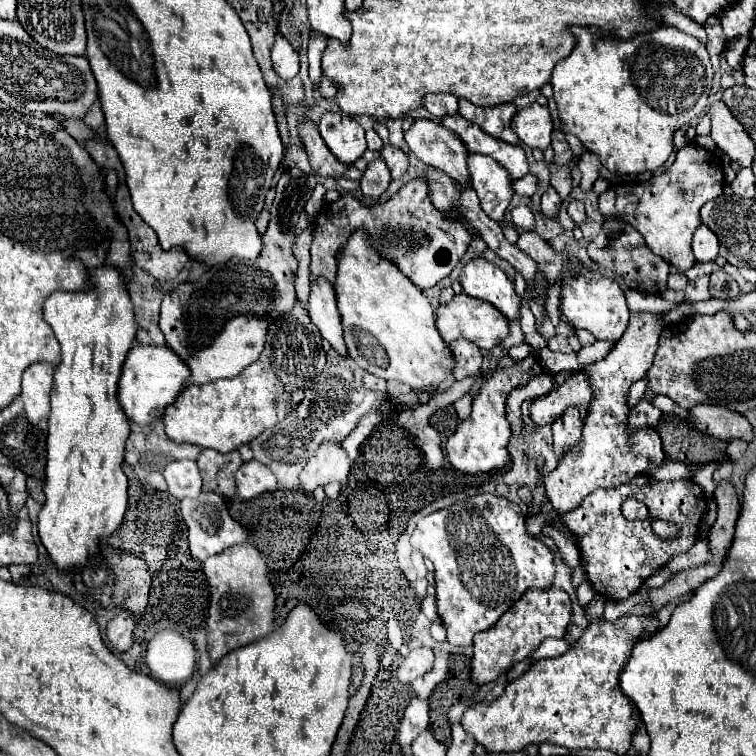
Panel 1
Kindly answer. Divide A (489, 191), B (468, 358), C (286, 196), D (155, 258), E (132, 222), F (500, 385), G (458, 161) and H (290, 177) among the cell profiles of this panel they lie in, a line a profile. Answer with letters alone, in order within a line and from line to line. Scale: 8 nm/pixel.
A
B
C H
D E
F
G

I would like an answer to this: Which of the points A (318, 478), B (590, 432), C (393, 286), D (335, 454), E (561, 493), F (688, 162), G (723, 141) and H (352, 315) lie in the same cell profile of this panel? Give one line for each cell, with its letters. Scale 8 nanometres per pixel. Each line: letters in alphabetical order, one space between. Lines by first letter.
A D
B E
C H
F
G

